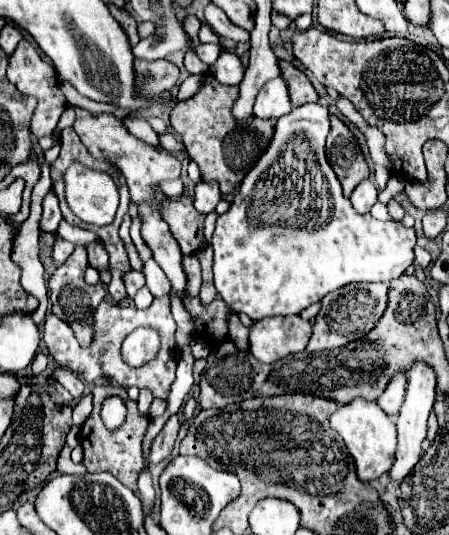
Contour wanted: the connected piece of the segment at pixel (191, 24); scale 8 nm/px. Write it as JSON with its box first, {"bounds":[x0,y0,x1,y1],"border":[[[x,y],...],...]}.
{"bounds":[184,16,201,48],"border":[[[194,16],[187,17],[184,22],[184,28],[190,35],[192,39],[192,46],[194,48],[197,47],[198,44],[200,43],[200,40],[198,38],[198,31],[200,29],[200,26],[201,26],[200,21]]]}

